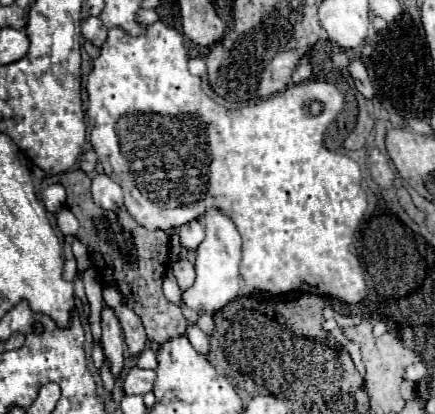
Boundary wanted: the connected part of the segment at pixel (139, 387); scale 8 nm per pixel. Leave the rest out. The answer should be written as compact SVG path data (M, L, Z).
M131 368L123 380L123 392L125 396L133 396L133 394L147 394L153 390L153 382L155 382L155 372L153 370L143 370L143 368Z

